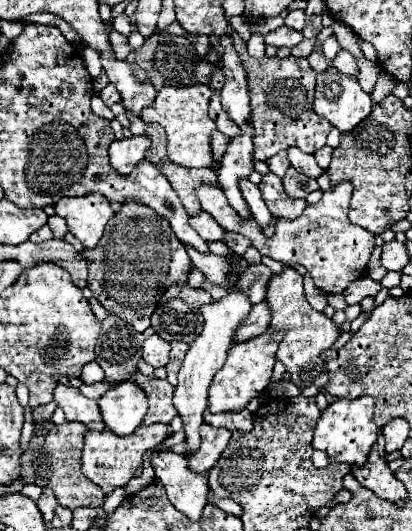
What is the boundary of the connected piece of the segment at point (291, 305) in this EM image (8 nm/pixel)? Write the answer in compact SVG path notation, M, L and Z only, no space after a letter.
M285 269L279 275L273 275L267 283L267 305L271 309L271 323L279 323L285 331L283 343L279 343L277 361L285 365L285 371L289 379L299 387L305 389L309 385L325 387L327 383L327 371L321 361L321 353L329 349L337 337L341 335L341 327L337 327L329 317L315 311L303 293L303 277L293 269Z

